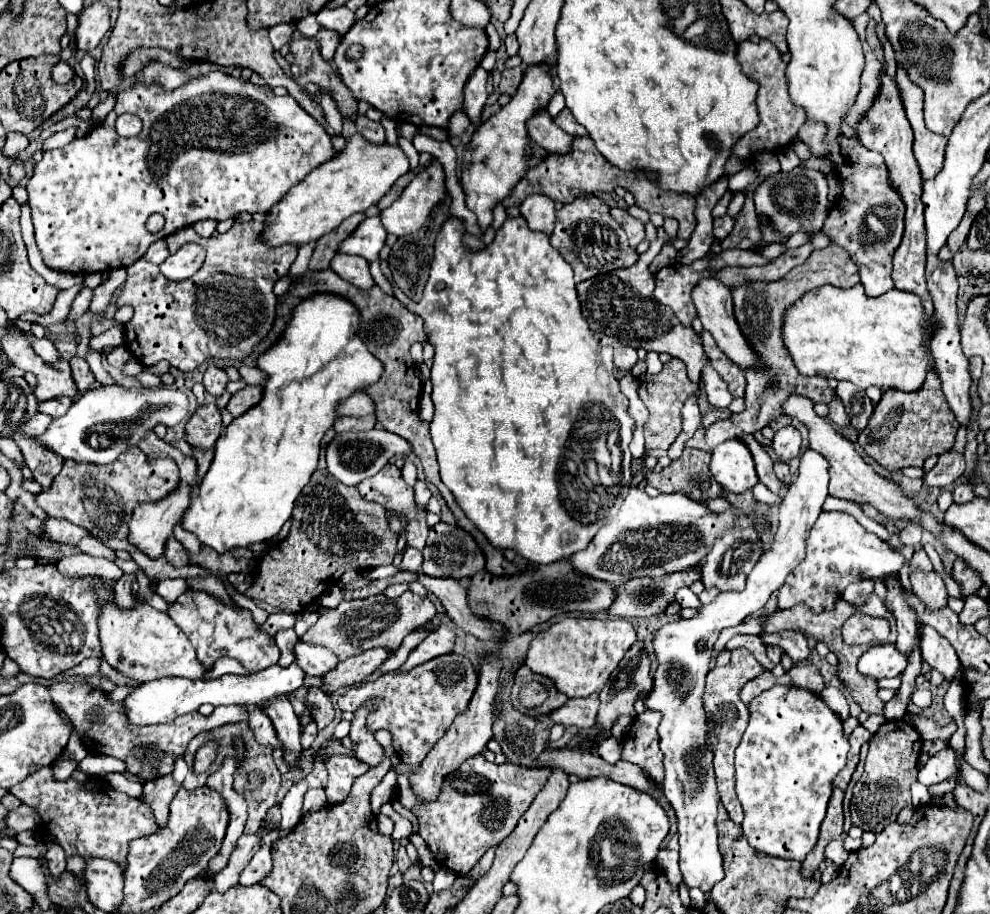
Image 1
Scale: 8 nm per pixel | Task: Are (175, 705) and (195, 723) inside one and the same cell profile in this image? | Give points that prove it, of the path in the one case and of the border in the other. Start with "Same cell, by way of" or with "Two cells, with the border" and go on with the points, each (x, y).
Two cells, with the border (124, 701), (123, 709), (126, 710), (127, 721), (130, 722), (132, 726), (149, 726), (154, 724), (173, 722), (177, 717), (199, 710)

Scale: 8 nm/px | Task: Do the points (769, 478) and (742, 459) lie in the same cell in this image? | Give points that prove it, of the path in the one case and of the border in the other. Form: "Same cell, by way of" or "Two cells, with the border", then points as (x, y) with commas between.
Two cells, with the border (741, 438), (747, 444), (747, 447), (749, 447), (751, 455), (753, 455), (755, 469), (757, 470), (757, 475), (759, 476), (759, 482)

